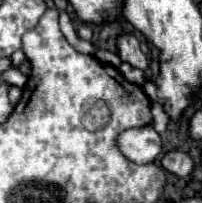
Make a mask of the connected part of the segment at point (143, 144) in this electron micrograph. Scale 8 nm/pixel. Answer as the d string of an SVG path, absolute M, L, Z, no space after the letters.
M137 127L119 135L119 149L133 163L153 163L163 147L161 137L153 127Z

